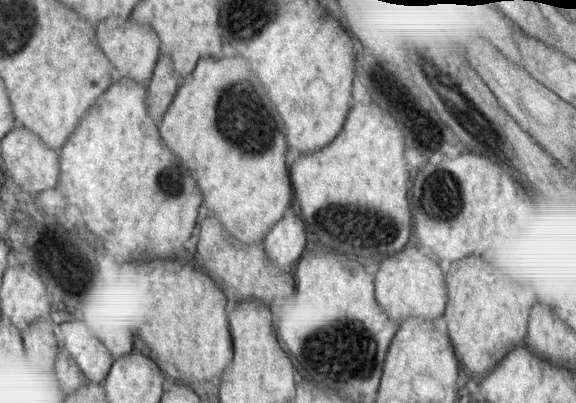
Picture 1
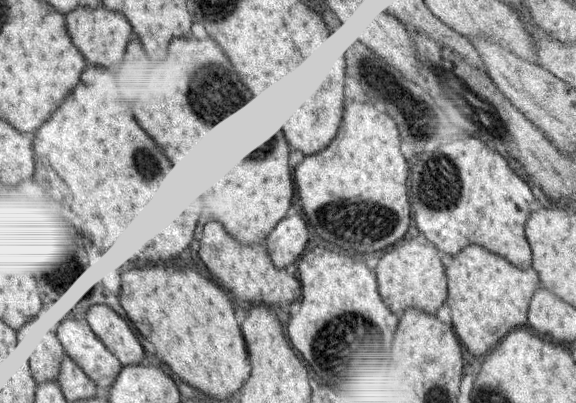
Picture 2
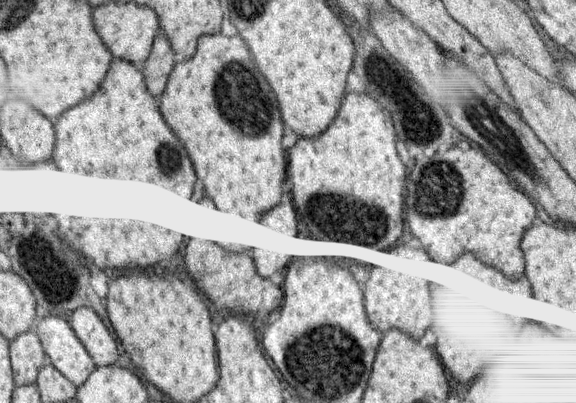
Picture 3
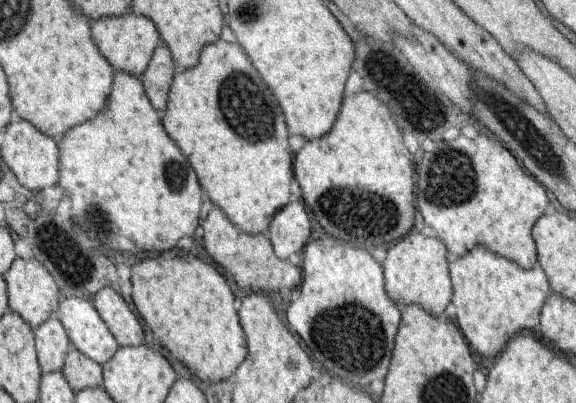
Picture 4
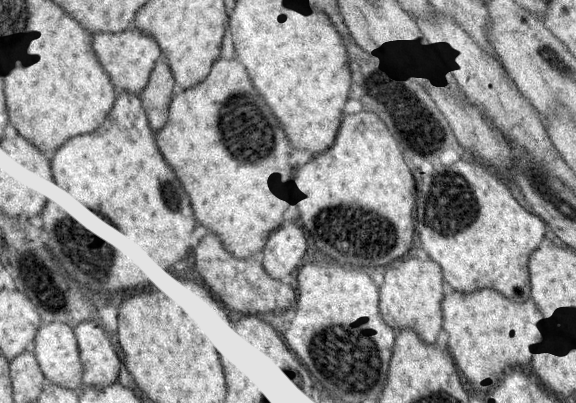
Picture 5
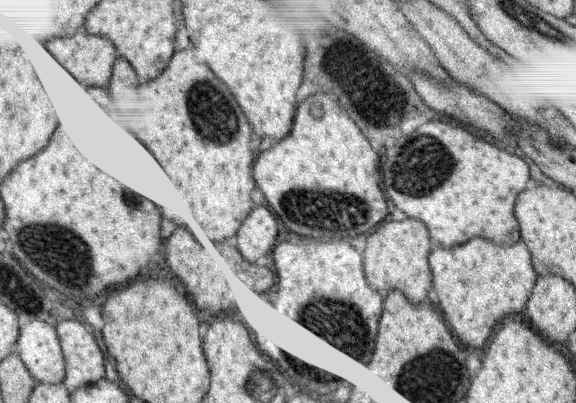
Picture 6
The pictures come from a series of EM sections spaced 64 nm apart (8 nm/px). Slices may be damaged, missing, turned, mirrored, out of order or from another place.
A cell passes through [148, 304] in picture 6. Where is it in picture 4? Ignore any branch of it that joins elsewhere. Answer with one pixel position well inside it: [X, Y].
[186, 303]

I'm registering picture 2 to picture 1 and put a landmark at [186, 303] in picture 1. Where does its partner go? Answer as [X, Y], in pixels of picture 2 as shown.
[196, 304]

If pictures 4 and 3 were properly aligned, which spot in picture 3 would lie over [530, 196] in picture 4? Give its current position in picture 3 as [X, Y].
[518, 213]

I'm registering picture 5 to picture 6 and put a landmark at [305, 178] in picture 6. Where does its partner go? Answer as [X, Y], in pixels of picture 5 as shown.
[340, 199]

